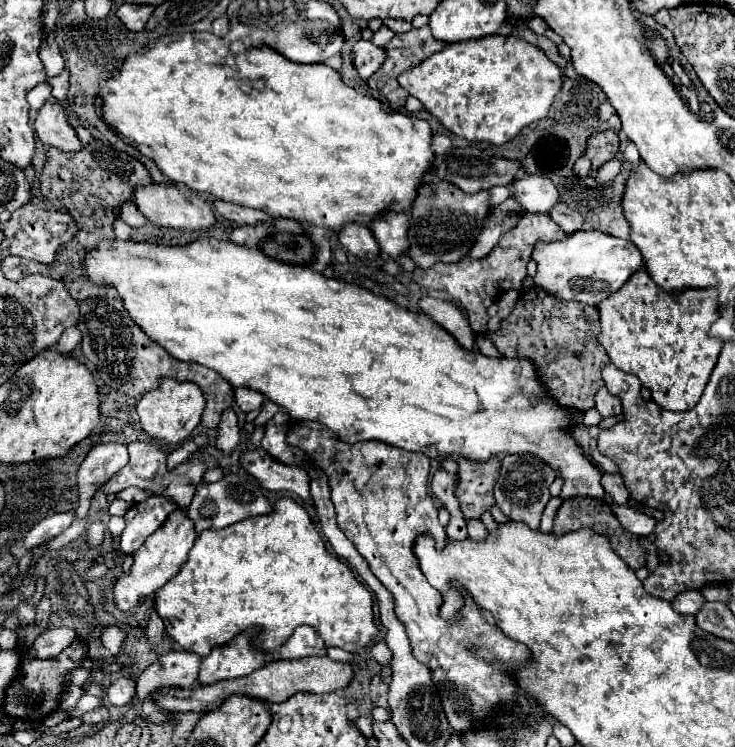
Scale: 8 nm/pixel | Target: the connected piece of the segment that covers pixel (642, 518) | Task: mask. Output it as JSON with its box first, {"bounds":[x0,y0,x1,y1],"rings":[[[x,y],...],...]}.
{"bounds":[613,506,657,536],"rings":[[[621,506],[621,508],[613,508],[615,516],[619,518],[619,522],[631,530],[633,534],[637,536],[649,536],[657,524],[657,520],[649,514],[643,514],[643,512],[637,512],[637,510],[631,510],[629,506]]]}

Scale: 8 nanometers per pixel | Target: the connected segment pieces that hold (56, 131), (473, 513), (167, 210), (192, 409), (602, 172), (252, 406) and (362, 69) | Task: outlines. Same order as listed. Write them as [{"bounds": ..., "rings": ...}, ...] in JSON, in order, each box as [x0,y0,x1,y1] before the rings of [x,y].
[{"bounds":[33,102,81,152],"rings":[[[47,102],[39,110],[33,128],[35,128],[39,140],[47,146],[59,148],[63,152],[75,152],[81,148],[81,142],[79,142],[75,130],[67,122],[65,108],[59,102]]]},{"bounds":[455,458,501,520],"rings":[[[491,458],[483,464],[475,464],[471,460],[457,460],[457,464],[459,464],[459,472],[457,472],[459,480],[457,480],[455,496],[459,498],[463,518],[481,520],[483,512],[495,506],[493,486],[499,480],[501,462],[497,458]]]},{"bounds":[135,184,215,232],"rings":[[[151,184],[147,188],[139,188],[135,192],[135,204],[139,212],[159,228],[169,228],[169,230],[183,230],[183,232],[201,232],[209,230],[209,226],[215,224],[215,214],[209,208],[209,204],[199,198],[193,190],[187,186],[161,186],[161,184]]]},{"bounds":[137,378,205,446],"rings":[[[159,378],[159,386],[143,394],[143,398],[137,404],[137,414],[141,420],[141,428],[153,436],[159,438],[171,446],[181,444],[187,440],[195,426],[201,422],[201,414],[205,410],[205,396],[193,382],[179,382],[175,378]]]},{"bounds":[597,158,621,184],"rings":[[[611,158],[607,164],[603,164],[599,170],[597,170],[597,182],[599,184],[607,184],[611,178],[615,178],[621,170],[621,160],[619,158]]]},{"bounds":[235,388,265,412],"rings":[[[235,388],[235,402],[243,412],[259,410],[263,400],[265,400],[265,396],[261,392],[255,392],[251,388]]]},{"bounds":[353,40,387,80],"rings":[[[359,40],[353,46],[353,54],[355,54],[357,72],[363,80],[367,80],[373,72],[377,72],[381,68],[383,60],[387,60],[387,50],[371,44],[371,40]]]}]

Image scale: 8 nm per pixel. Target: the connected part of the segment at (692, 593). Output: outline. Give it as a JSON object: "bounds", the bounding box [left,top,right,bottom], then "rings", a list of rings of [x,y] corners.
{"bounds":[671,590,705,614],"rings":[[[687,590],[675,596],[671,604],[673,604],[673,610],[679,614],[695,614],[701,608],[701,604],[705,604],[705,600],[697,590]]]}

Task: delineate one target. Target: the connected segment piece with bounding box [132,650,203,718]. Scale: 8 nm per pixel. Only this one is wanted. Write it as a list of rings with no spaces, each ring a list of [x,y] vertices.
[[[187,650],[161,654],[137,678],[137,699],[132,703],[132,708],[135,708],[143,718],[142,700],[149,692],[159,688],[171,688],[171,686],[191,688],[199,678],[201,662],[203,662],[203,656],[195,652],[187,652]]]

